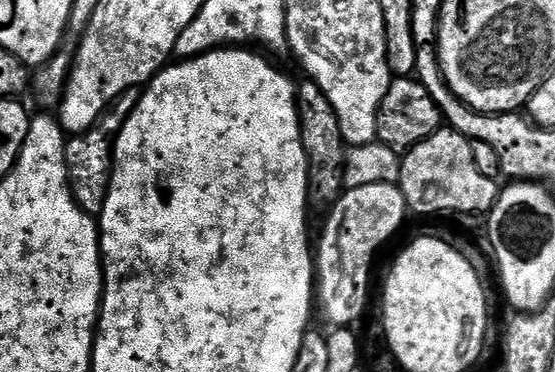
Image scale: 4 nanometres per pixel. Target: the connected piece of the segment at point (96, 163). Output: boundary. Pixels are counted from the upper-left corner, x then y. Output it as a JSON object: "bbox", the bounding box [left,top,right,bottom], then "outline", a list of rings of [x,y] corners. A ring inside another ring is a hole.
{"bbox":[65,87,141,216],"outline":[[[132,87],[120,92],[116,96],[111,107],[111,115],[117,120],[102,117],[97,124],[80,137],[73,137],[66,142],[65,160],[67,161],[67,173],[69,174],[69,188],[73,190],[73,196],[78,205],[88,213],[88,215],[100,216],[103,205],[107,201],[109,192],[109,176],[111,174],[111,140],[118,130],[118,121],[124,121],[135,109],[135,105],[141,100],[141,87]]]}

